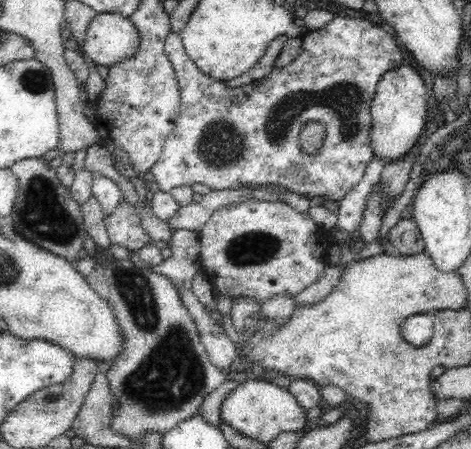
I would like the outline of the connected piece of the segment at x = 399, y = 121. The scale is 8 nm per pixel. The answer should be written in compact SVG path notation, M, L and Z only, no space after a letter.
M408 63L387 69L377 83L374 97L371 101L370 143L373 155L385 163L402 159L417 140L417 135L424 127L428 95L419 72Z

